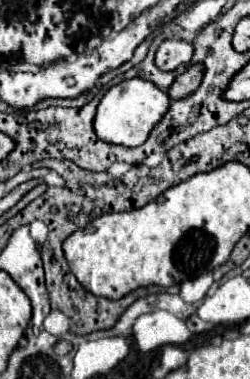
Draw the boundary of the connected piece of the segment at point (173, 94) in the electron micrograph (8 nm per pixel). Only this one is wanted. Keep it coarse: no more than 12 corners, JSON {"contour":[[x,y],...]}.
{"contour":[[202,63],[186,67],[168,89],[170,99],[192,95],[204,75]]}

